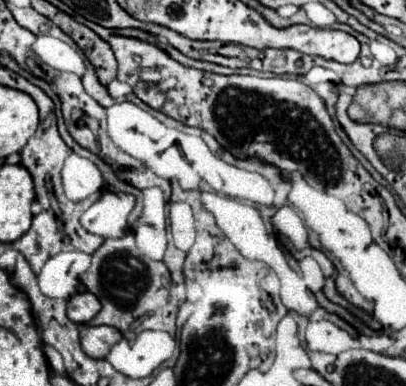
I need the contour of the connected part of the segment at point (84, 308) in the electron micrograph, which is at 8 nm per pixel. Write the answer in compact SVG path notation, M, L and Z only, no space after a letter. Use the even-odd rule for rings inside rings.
M85 291L85 293L77 293L69 299L67 303L67 317L73 321L73 323L87 323L89 319L93 319L97 313L101 311L101 303L99 299Z

